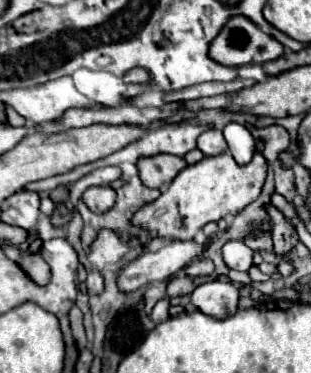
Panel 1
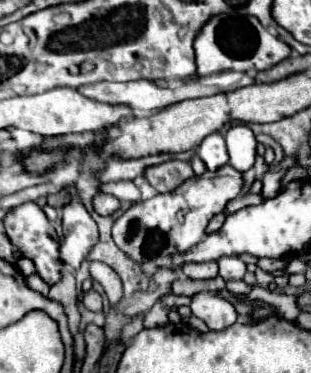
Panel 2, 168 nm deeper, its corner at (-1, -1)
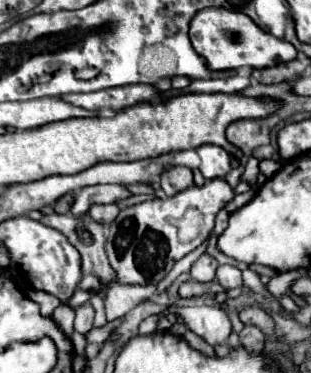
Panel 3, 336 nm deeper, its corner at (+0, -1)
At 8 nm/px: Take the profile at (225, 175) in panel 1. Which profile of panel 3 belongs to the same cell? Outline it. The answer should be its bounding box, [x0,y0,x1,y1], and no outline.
[105,179,235,285]

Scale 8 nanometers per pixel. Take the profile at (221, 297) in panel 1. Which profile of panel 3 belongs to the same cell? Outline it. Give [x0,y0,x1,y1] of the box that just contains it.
[177,305,231,345]

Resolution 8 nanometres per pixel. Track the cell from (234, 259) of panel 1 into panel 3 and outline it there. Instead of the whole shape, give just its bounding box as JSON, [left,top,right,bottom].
[217,265,243,289]

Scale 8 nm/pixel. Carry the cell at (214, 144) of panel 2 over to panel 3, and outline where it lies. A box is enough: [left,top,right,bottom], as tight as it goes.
[197,145,231,181]

